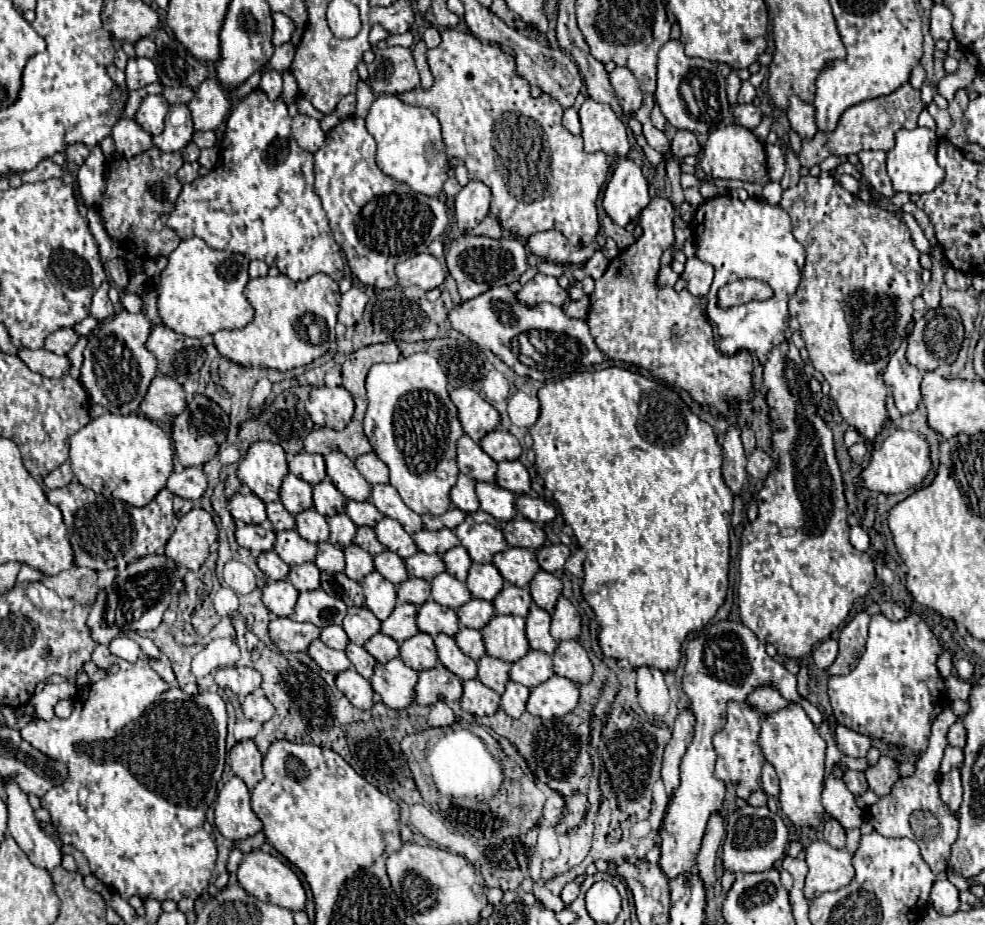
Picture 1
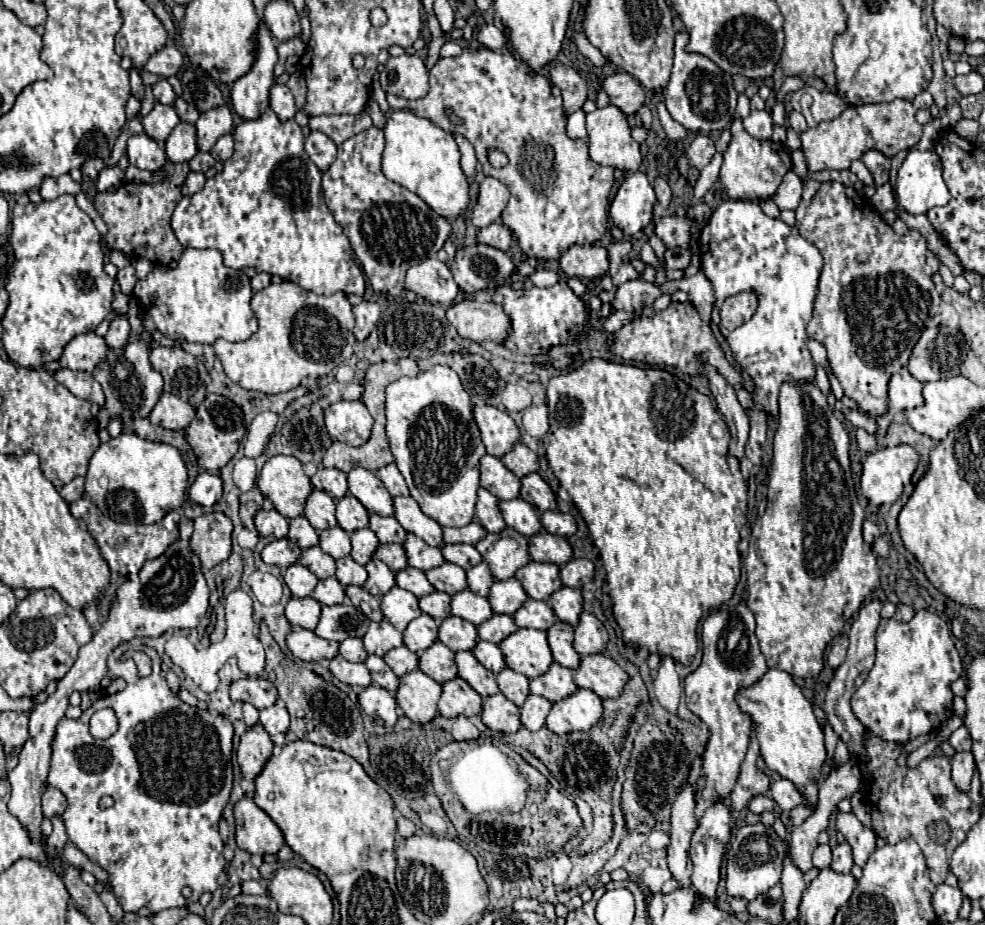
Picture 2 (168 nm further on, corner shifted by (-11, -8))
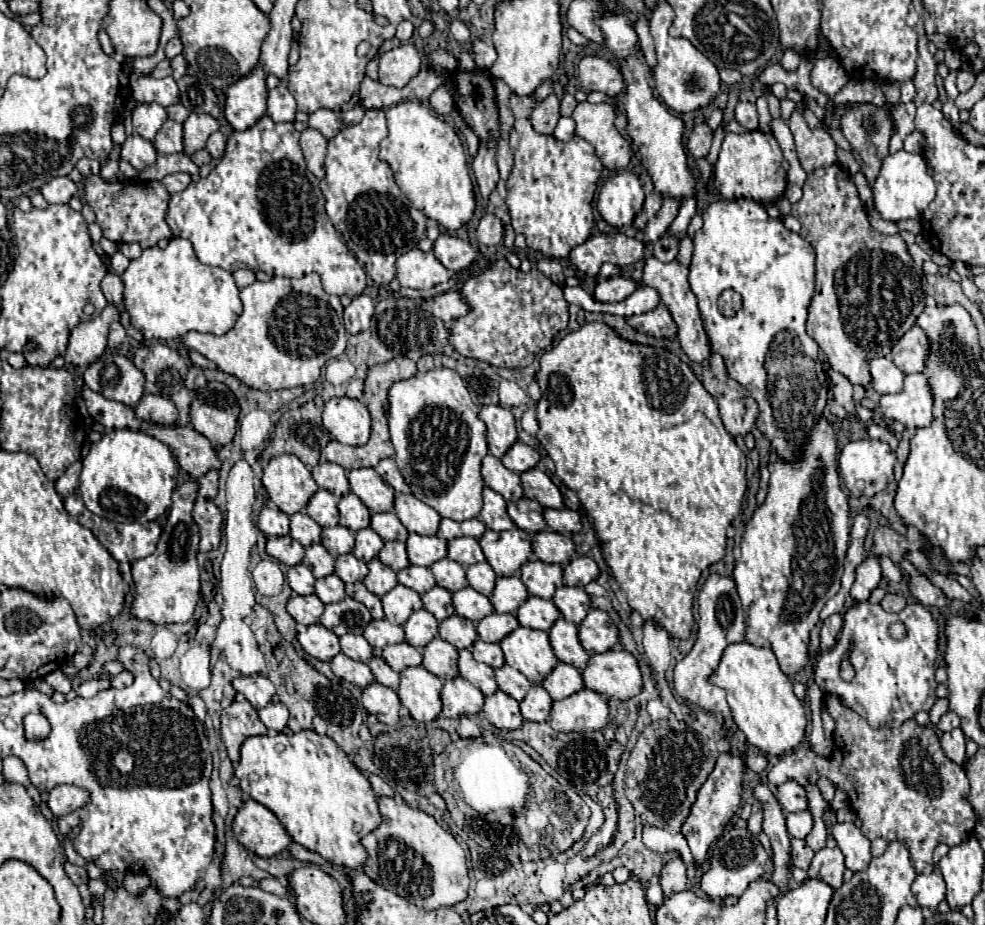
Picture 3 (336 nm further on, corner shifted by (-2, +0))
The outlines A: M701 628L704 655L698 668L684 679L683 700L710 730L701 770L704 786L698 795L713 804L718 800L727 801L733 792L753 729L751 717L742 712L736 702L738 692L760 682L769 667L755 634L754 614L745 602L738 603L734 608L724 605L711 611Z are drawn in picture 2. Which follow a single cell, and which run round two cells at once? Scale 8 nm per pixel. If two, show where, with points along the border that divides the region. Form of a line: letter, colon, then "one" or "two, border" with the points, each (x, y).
A: one

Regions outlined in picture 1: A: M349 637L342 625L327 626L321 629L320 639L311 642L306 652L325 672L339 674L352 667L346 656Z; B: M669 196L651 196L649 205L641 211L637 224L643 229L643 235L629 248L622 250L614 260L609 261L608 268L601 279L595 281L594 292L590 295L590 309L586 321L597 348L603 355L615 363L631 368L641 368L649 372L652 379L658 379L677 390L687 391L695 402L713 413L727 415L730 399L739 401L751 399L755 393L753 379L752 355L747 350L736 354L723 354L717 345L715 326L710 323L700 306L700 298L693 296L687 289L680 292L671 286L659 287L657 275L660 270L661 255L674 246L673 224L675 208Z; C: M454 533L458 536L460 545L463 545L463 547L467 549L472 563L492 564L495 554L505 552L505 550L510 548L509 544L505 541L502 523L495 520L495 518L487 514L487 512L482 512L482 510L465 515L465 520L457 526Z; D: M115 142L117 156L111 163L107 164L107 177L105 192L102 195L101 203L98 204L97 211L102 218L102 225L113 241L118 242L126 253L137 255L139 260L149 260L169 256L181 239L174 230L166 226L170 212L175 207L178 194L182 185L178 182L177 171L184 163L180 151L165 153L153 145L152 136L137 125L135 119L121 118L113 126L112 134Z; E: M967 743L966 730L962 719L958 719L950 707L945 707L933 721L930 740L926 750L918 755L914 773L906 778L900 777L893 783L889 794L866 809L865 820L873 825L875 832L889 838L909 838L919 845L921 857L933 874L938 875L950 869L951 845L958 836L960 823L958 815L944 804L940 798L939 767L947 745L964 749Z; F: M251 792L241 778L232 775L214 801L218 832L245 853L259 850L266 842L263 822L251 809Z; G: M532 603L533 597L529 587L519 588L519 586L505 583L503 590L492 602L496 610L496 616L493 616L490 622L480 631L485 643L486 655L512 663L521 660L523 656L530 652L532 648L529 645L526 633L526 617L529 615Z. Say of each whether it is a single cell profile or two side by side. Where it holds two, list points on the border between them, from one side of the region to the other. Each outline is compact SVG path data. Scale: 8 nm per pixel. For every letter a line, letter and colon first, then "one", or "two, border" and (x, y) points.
A: two, border (319, 639), (330, 647), (343, 651)
B: one
C: one
D: two, border (154, 145), (130, 158), (119, 156)
E: two, border (957, 718), (948, 728), (946, 734), (948, 744)
F: two, border (262, 831), (258, 831), (234, 843)
G: two, border (496, 614), (521, 615), (525, 619)

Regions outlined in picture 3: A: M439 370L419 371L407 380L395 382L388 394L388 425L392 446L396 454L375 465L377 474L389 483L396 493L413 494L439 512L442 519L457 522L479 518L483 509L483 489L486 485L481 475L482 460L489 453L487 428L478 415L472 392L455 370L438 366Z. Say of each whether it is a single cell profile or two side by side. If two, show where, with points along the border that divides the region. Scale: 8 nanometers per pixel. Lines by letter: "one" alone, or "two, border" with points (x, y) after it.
A: two, border (394, 457), (393, 459), (404, 482), (412, 493)

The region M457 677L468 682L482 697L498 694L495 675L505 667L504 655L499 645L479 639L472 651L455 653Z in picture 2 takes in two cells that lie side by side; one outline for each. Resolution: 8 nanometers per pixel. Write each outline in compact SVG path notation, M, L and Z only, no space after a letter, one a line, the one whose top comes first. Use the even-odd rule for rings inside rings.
M479 639L471 652L486 670L490 670L490 672L495 675L501 672L503 668L507 667L499 645L494 644L494 642L487 642Z
M471 651L456 652L455 661L458 670L457 677L468 682L480 696L488 697L500 692L495 674L486 670Z

